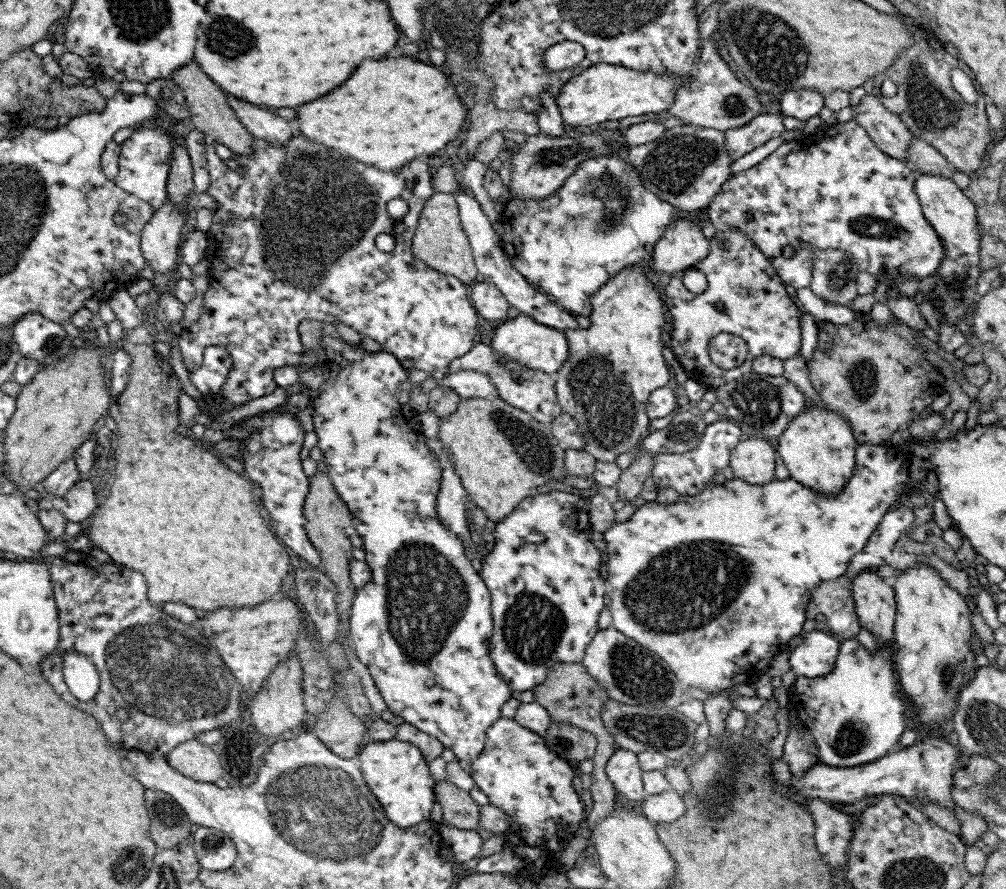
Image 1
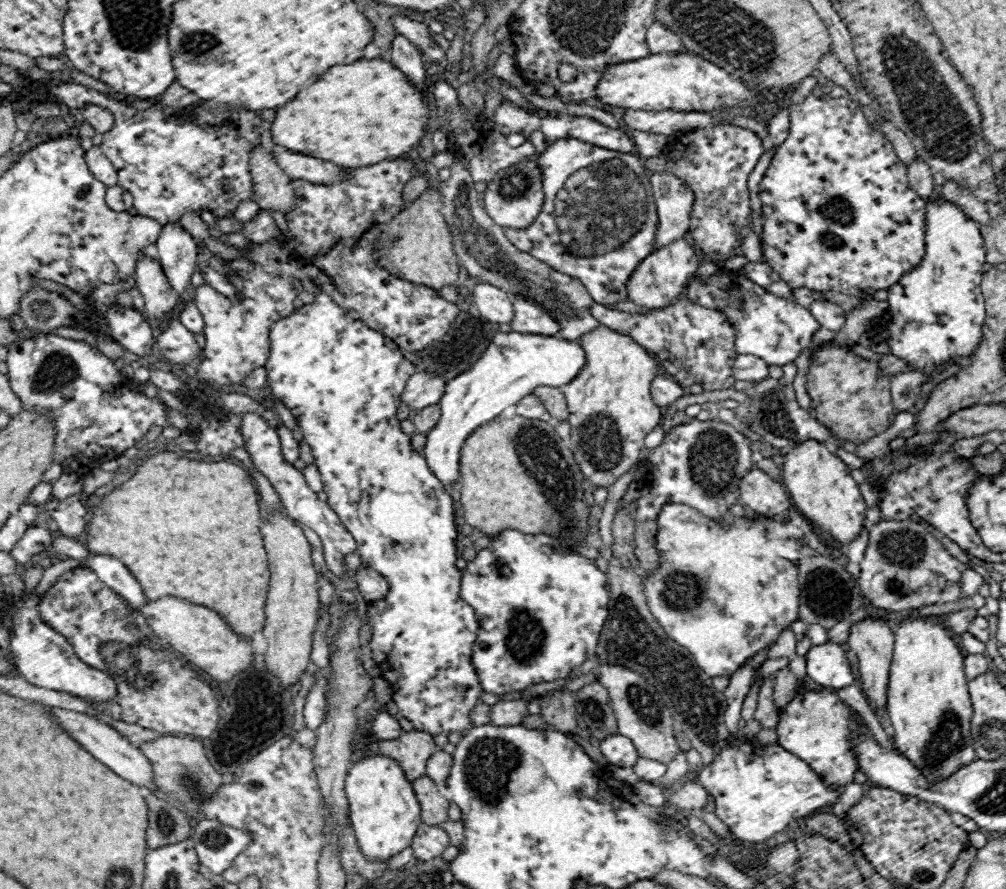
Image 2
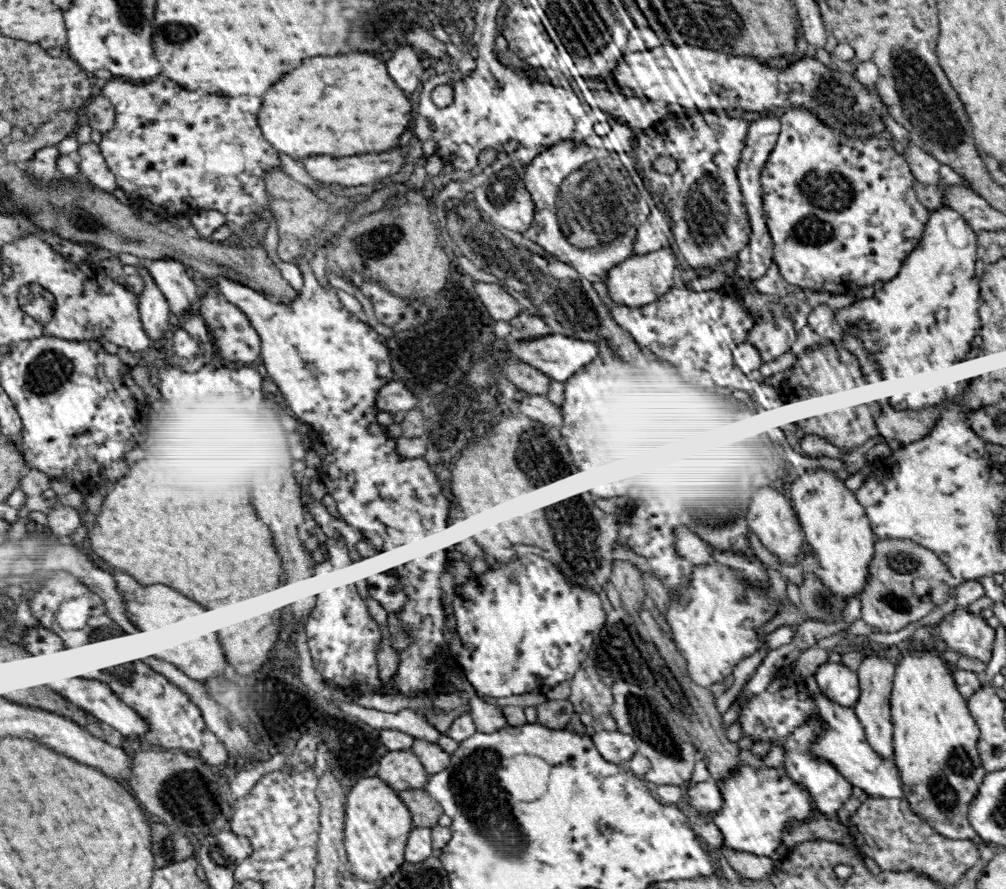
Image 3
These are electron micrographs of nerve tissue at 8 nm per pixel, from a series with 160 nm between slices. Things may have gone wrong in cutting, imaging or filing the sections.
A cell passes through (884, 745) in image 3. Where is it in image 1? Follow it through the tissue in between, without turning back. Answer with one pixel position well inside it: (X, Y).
(874, 598)

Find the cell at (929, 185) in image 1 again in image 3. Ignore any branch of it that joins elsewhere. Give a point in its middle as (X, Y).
(945, 492)

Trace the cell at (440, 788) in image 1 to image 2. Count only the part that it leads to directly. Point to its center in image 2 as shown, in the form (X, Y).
(434, 808)

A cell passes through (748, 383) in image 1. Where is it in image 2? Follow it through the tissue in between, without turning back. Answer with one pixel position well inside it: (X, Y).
(773, 415)

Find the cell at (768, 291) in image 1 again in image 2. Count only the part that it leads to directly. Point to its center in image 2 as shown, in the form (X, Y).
(775, 329)

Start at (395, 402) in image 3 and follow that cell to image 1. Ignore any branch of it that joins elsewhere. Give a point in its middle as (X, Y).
(469, 385)

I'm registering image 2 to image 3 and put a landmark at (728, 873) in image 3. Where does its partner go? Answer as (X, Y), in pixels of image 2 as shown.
(726, 868)

